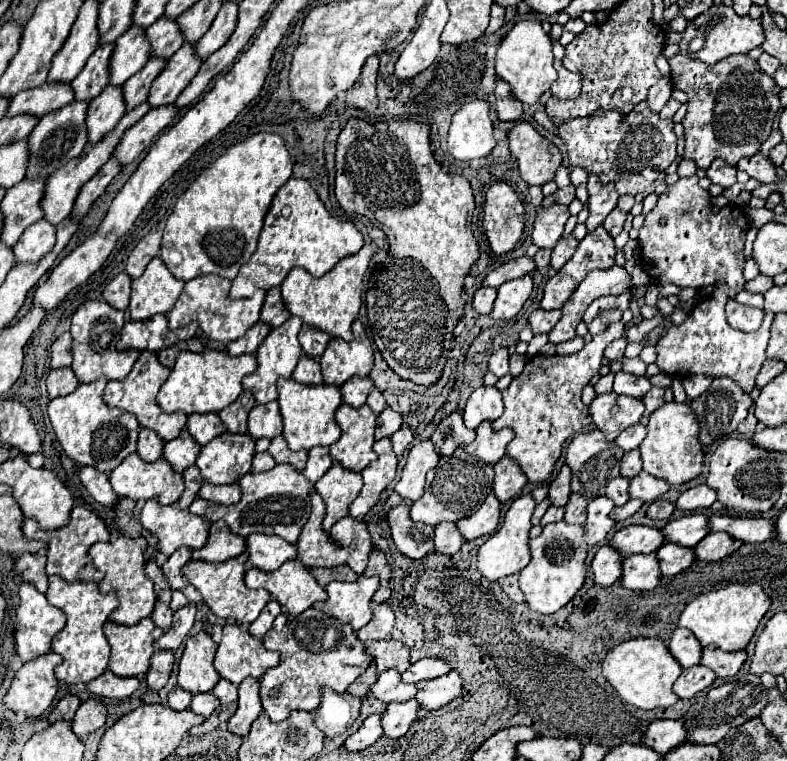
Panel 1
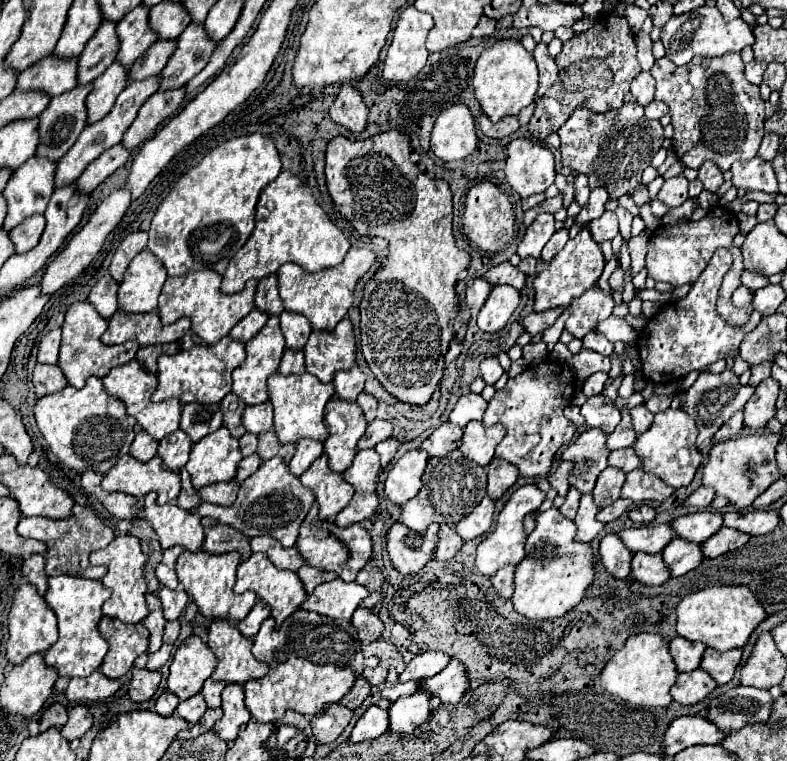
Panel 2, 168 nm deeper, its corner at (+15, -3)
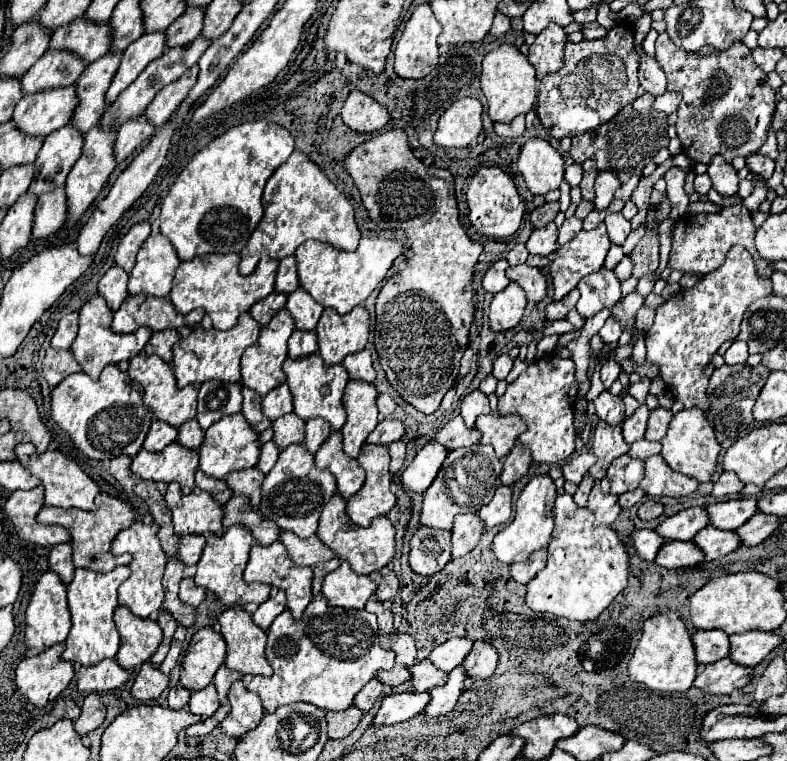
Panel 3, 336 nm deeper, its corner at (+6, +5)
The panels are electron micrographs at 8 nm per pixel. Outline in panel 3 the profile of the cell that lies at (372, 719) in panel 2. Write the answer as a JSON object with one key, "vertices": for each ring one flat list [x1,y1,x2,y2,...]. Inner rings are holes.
{"vertices":[[391,693,383,697,373,725,395,725,419,715,429,703,429,693]]}

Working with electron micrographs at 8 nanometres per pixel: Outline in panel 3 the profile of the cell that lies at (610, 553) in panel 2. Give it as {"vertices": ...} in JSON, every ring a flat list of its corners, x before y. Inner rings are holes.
{"vertices":[[641,529,641,531,633,533,633,545,635,545,639,557,645,561,655,561,663,543,665,543,665,539,655,531]]}

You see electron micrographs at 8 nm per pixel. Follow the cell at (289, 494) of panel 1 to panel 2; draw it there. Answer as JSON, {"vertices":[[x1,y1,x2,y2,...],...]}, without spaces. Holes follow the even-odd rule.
{"vertices":[[272,457,260,465,254,477,248,477,244,479,244,483,240,483,238,499,230,507,200,503,196,509,190,509,190,513,198,517,212,517,224,525,242,531,246,537,270,535,278,539,284,547,294,547,298,537,298,527,304,521,312,503,314,503,314,495,302,487,300,479,290,473,288,465,280,457]]}

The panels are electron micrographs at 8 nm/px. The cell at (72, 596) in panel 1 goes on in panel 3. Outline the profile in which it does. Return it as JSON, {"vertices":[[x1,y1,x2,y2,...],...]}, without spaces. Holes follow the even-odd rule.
{"vertices":[[115,567,109,573,99,573,93,569,77,569,75,579,67,587,69,609,73,617,73,627,65,641,63,659,77,665,95,665,107,657,115,657,119,649,119,633,113,623,113,611,117,603,117,587,131,575,129,567]]}

